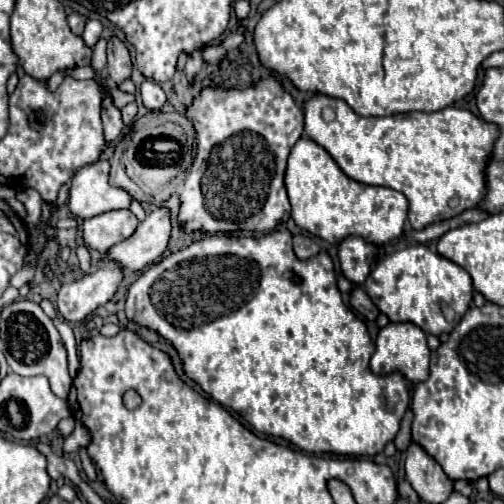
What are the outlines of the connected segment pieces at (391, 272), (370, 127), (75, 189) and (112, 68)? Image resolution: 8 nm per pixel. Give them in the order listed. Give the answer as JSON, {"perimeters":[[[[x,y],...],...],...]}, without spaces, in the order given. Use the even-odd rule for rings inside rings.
{"perimeters":[[[[417,243],[407,245],[403,250],[387,254],[383,260],[379,260],[379,264],[367,276],[363,286],[369,292],[371,300],[377,304],[377,308],[381,312],[385,312],[391,322],[413,322],[425,334],[433,334],[433,336],[449,334],[455,328],[455,324],[463,318],[463,314],[467,312],[467,308],[473,300],[471,276],[461,266],[457,266],[455,262],[451,262],[451,260],[443,258],[441,254],[429,250],[426,245]]],[[[319,94],[305,104],[305,132],[331,154],[349,178],[403,192],[409,200],[413,230],[449,220],[485,198],[485,168],[499,136],[497,124],[455,106],[437,112],[409,112],[409,116],[363,118],[347,102]]],[[[97,160],[81,168],[71,178],[69,188],[69,210],[79,218],[91,218],[109,210],[129,208],[131,196],[109,184],[109,162]]],[[[113,36],[109,40],[109,46],[107,46],[107,74],[109,74],[109,80],[113,84],[121,84],[123,80],[131,78],[131,56],[125,48],[125,44]]]]}

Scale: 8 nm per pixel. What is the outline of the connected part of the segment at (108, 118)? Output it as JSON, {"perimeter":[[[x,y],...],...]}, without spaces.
{"perimeter":[[[103,92],[103,136],[105,136],[105,146],[109,146],[111,142],[117,140],[117,136],[123,130],[123,122],[121,122],[121,112],[113,106],[113,100],[109,94]]]}

